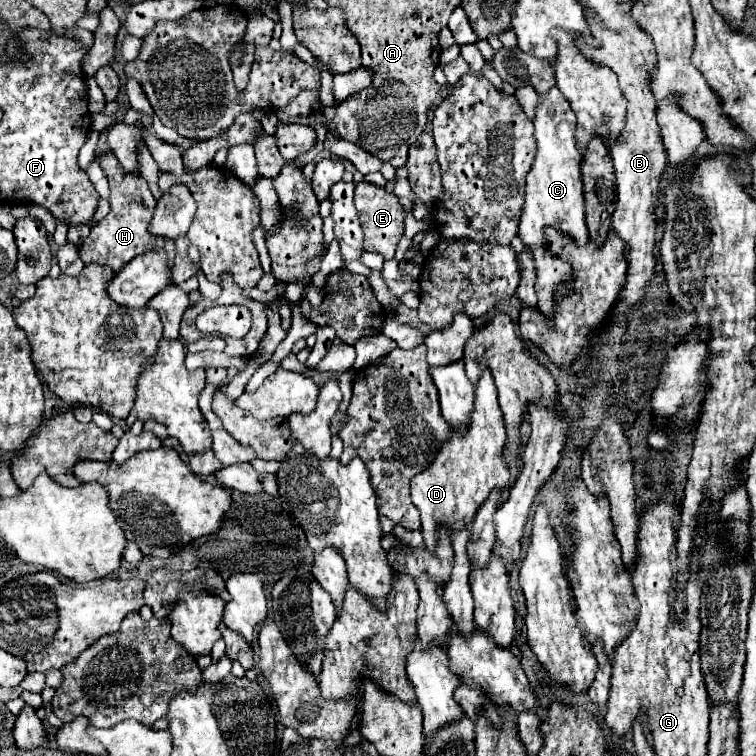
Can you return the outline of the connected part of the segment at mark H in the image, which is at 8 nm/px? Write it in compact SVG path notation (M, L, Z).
M109 153L109 155L97 155L107 179L109 179L109 187L111 187L111 213L99 221L99 227L91 229L91 235L87 237L87 241L83 243L83 247L79 249L79 257L85 265L89 263L97 263L103 267L109 267L113 271L119 271L123 265L127 265L133 257L137 257L139 253L149 251L151 247L161 247L163 239L155 239L147 227L153 219L153 211L157 201L153 199L147 181L139 175L139 173L125 173L123 167L119 165L119 161Z

